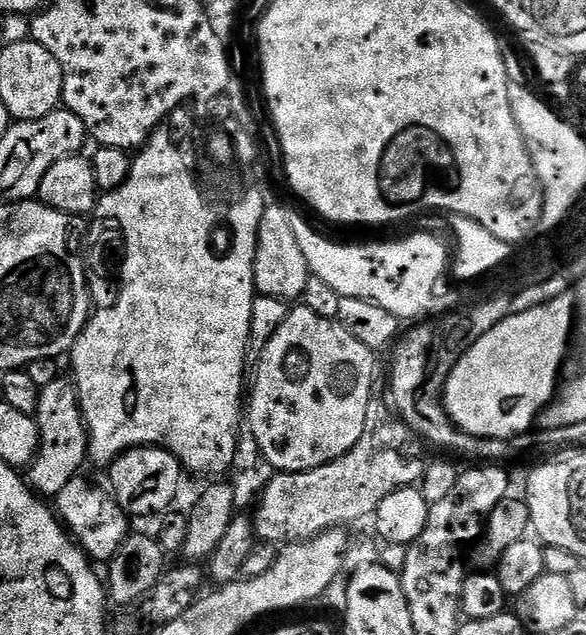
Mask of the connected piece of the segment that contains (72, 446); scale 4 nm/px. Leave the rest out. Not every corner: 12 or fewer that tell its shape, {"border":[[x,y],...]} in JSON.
{"border":[[70,378],[45,385],[29,482],[53,497],[89,459]]}

